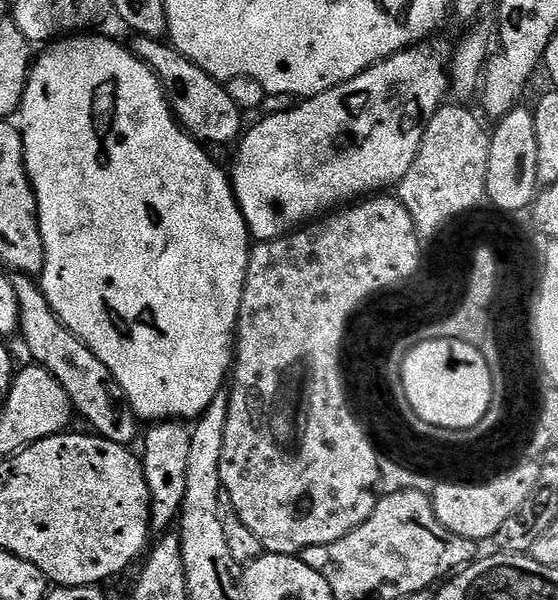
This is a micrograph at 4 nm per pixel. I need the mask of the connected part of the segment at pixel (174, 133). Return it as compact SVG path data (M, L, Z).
M81 32L76 36L66 36L52 44L46 45L41 55L32 59L29 68L29 77L25 83L25 91L21 93L21 105L19 107L19 129L23 148L25 149L25 170L29 173L29 182L33 185L33 194L37 198L37 223L41 226L41 239L45 245L45 267L39 275L39 285L41 291L45 293L47 304L55 312L55 316L63 325L80 340L88 350L109 369L111 376L121 386L124 401L132 408L133 413L138 419L153 418L154 423L167 422L170 420L196 420L200 418L202 412L212 404L221 393L221 385L226 385L227 379L231 374L231 367L235 361L235 331L237 328L237 317L239 308L243 300L243 288L245 287L245 277L249 267L249 252L251 249L251 235L249 226L245 222L243 212L237 203L237 197L233 195L233 184L228 173L225 174L213 163L213 158L208 154L202 143L198 142L192 134L186 134L181 123L173 116L173 107L169 105L169 100L160 80L155 76L155 72L142 58L137 57L128 45L120 46L117 42L112 42L109 38L104 38L97 32Z

